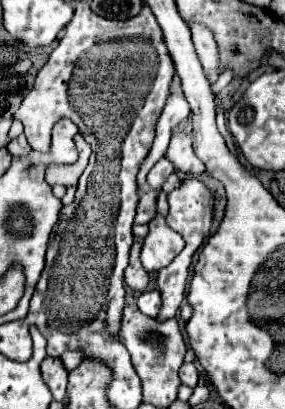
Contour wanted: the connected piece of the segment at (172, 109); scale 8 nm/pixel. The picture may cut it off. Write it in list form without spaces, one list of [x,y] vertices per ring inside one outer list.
[[[175,76],[175,82],[173,82],[173,86],[171,86],[169,102],[167,102],[167,106],[163,108],[161,118],[159,118],[159,124],[157,124],[157,136],[155,136],[153,148],[151,148],[149,156],[145,158],[145,162],[143,162],[141,170],[139,170],[139,176],[137,176],[137,180],[139,180],[139,192],[143,192],[143,190],[149,188],[147,182],[145,182],[145,176],[147,176],[149,168],[151,168],[157,160],[161,160],[161,158],[165,156],[165,150],[167,150],[167,146],[169,146],[169,138],[171,138],[175,126],[177,126],[181,120],[185,120],[189,114],[191,114],[191,106],[189,106],[187,100],[183,98],[179,78]]]

